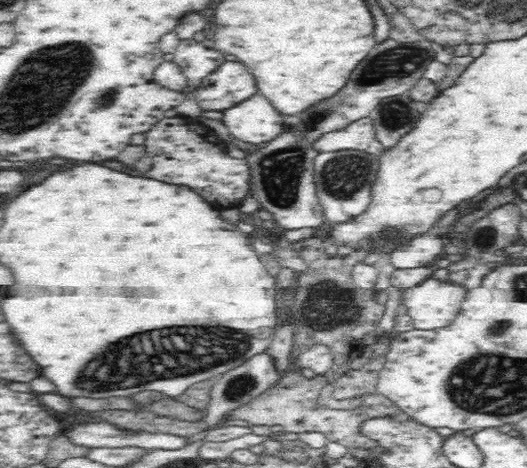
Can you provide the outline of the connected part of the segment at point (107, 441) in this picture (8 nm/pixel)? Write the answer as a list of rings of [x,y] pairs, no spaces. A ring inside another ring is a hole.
[[[77,423],[62,431],[78,446],[88,448],[126,448],[138,447],[150,450],[182,450],[188,442],[187,437],[154,432],[134,432],[112,424]]]

